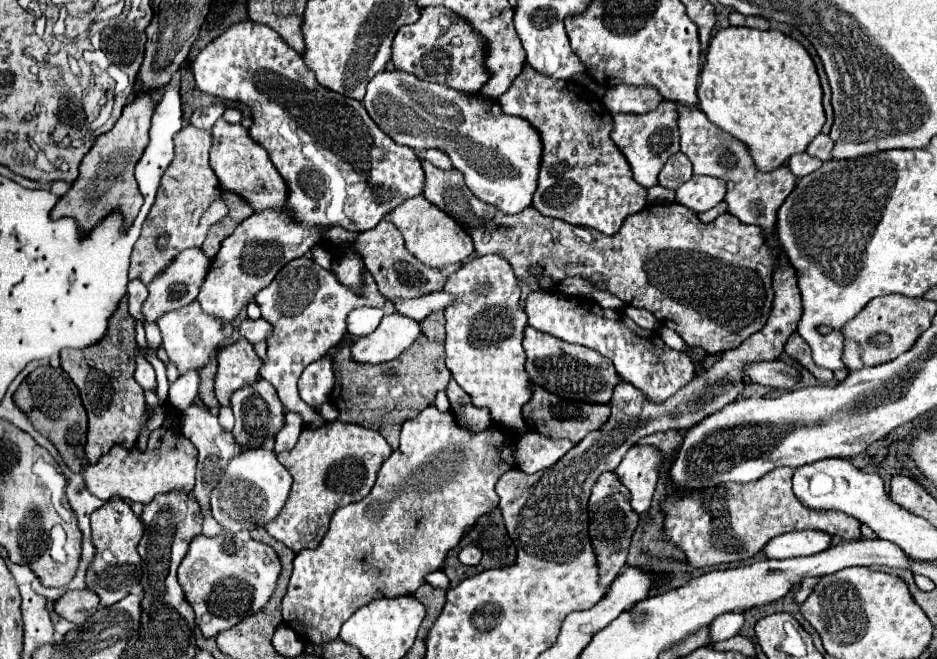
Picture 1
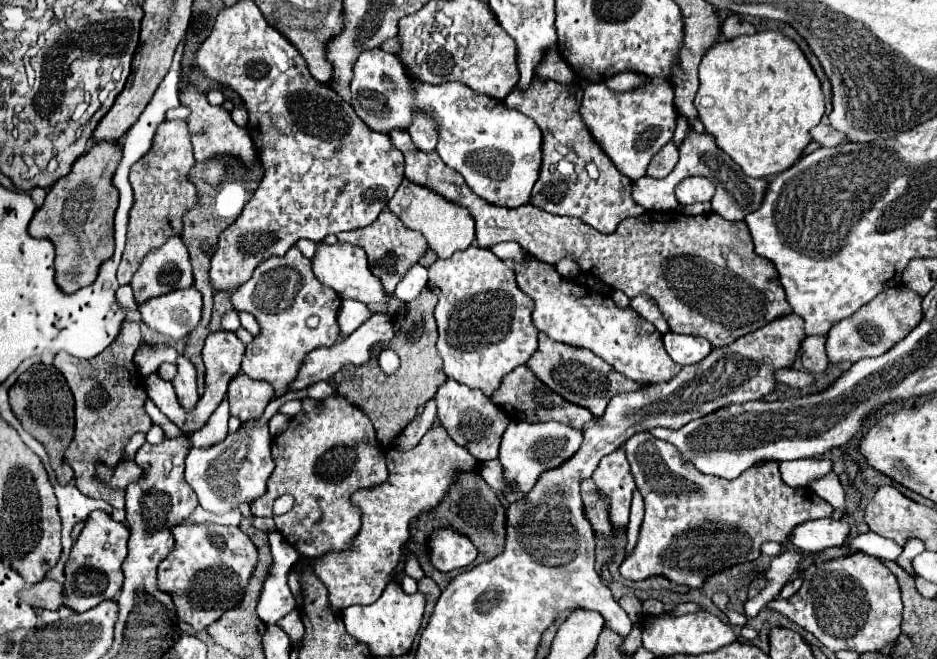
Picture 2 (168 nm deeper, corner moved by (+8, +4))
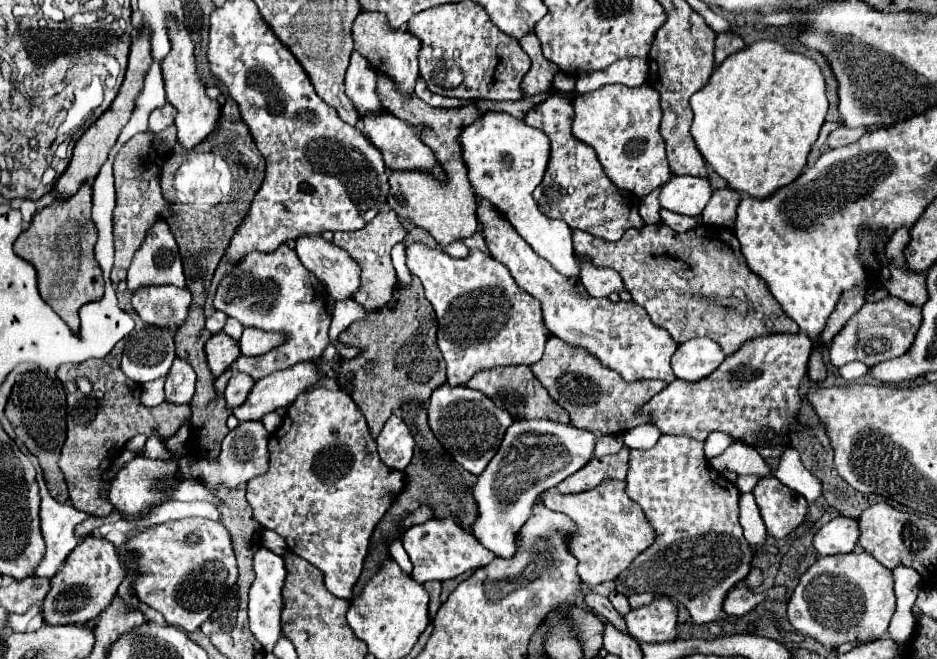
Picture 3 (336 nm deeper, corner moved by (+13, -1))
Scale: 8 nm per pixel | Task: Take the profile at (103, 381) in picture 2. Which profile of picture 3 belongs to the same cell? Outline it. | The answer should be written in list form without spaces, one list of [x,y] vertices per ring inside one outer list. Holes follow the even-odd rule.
[[[127,339],[119,341],[103,359],[89,359],[77,365],[61,365],[57,371],[57,377],[65,385],[67,393],[67,439],[61,449],[59,467],[69,485],[69,499],[75,509],[97,517],[105,517],[113,511],[113,505],[99,497],[99,487],[103,483],[103,471],[113,467],[127,441],[135,435],[151,437],[153,433],[157,433],[161,441],[165,441],[191,417],[189,405],[173,405],[165,401],[159,407],[149,409],[141,403],[141,385],[131,381],[119,365],[125,341]],[[77,375],[85,375],[93,383],[93,391],[89,395],[83,395],[77,389]]]

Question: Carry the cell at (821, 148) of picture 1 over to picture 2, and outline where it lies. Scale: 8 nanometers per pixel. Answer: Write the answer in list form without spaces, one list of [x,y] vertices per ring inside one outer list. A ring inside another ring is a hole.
[[[818,124],[816,128],[810,130],[810,134],[812,134],[812,140],[818,142],[820,146],[836,146],[836,144],[842,144],[844,142],[844,134],[832,130],[826,124]]]

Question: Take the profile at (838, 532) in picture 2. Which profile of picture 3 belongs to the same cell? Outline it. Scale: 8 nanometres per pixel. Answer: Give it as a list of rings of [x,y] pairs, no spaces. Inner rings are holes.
[[[835,517],[817,531],[813,545],[819,551],[819,555],[839,555],[851,553],[857,547],[857,541],[859,523],[849,517]]]

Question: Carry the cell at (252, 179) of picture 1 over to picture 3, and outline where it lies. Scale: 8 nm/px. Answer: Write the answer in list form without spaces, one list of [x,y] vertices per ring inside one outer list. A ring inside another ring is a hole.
[[[171,17],[167,21],[167,31],[171,37],[171,53],[167,53],[167,57],[161,61],[165,93],[167,93],[167,101],[177,109],[177,117],[175,117],[177,139],[185,149],[191,149],[197,143],[201,143],[211,131],[215,131],[219,113],[221,113],[221,105],[217,101],[209,99],[205,93],[205,85],[201,83],[201,79],[197,75],[197,65],[195,65],[195,57],[193,57],[195,47],[193,47],[193,41],[191,41],[187,29],[179,21],[175,21],[175,17]]]

